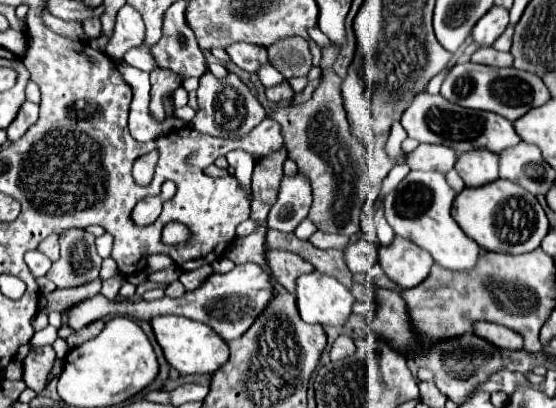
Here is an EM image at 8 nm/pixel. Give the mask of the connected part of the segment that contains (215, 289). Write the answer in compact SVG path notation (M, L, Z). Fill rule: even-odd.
M248 262L242 266L236 266L234 270L226 272L226 274L212 274L198 290L194 292L186 292L180 300L178 298L160 298L160 300L108 300L102 294L96 294L92 298L86 298L84 302L78 302L76 306L72 306L72 310L68 310L68 326L72 330L80 330L86 324L100 320L100 318L108 318L108 316L132 316L132 318L140 318L140 320L150 320L152 316L158 314L174 314L174 316L184 316L190 320L198 320L208 324L222 340L230 342L234 338L240 338L244 334L244 330L248 330L248 326L252 326L252 322L258 318L258 314L266 308L266 304L272 300L274 290L272 284L266 276L266 272Z

